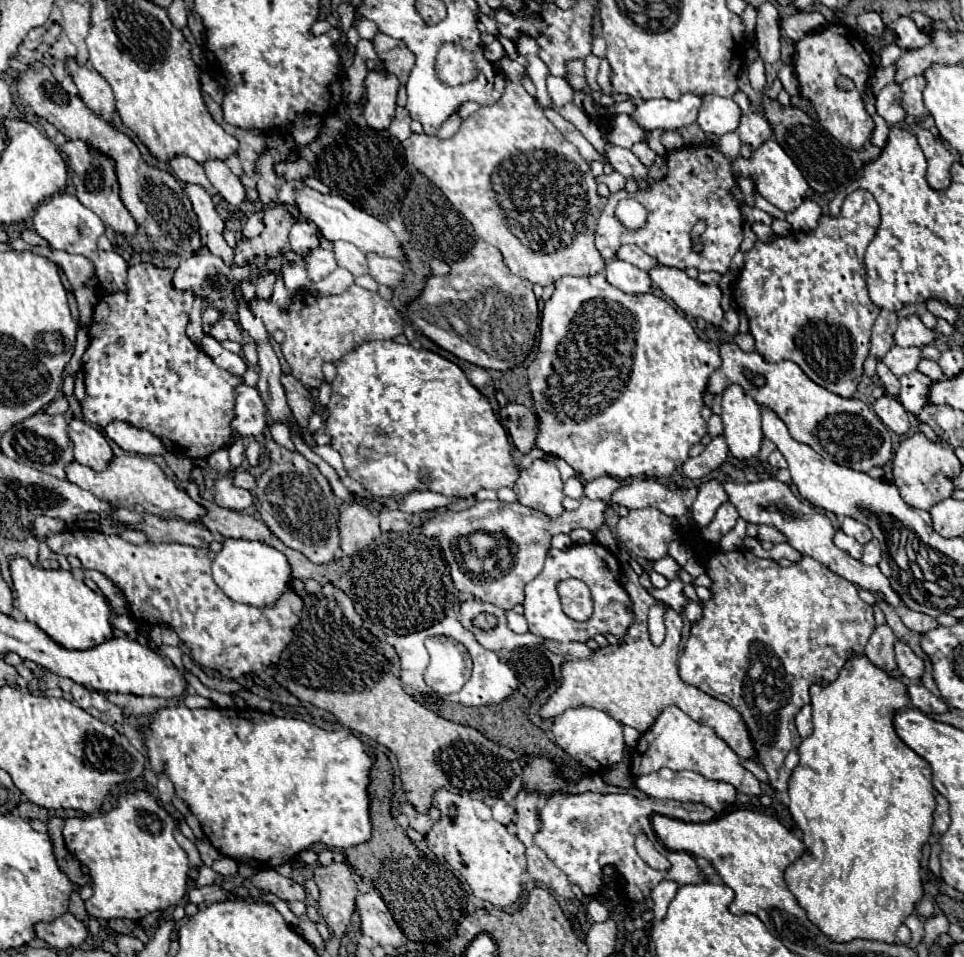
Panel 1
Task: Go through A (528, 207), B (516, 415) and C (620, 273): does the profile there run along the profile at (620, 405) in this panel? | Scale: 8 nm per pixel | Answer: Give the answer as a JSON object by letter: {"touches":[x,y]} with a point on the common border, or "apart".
{"A":{"touches":[577,276]},"B":{"touches":[539,424]},"C":{"touches":[623,290]}}

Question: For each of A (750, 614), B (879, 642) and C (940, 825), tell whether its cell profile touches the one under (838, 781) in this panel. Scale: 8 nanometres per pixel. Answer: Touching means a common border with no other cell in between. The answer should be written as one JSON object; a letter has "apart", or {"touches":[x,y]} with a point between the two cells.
{"A":{"touches":[831,680]},"B":{"touches":[879,666]},"C":{"touches":[933,810]}}

